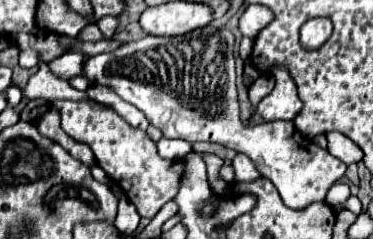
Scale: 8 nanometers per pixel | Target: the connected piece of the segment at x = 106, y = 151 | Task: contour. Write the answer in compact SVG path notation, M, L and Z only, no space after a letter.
M54 100L52 106L60 112L60 126L64 132L92 148L96 164L120 186L126 198L136 204L142 218L152 220L160 208L176 196L184 176L184 162L158 156L156 144L144 130L132 128L112 108L94 100Z

